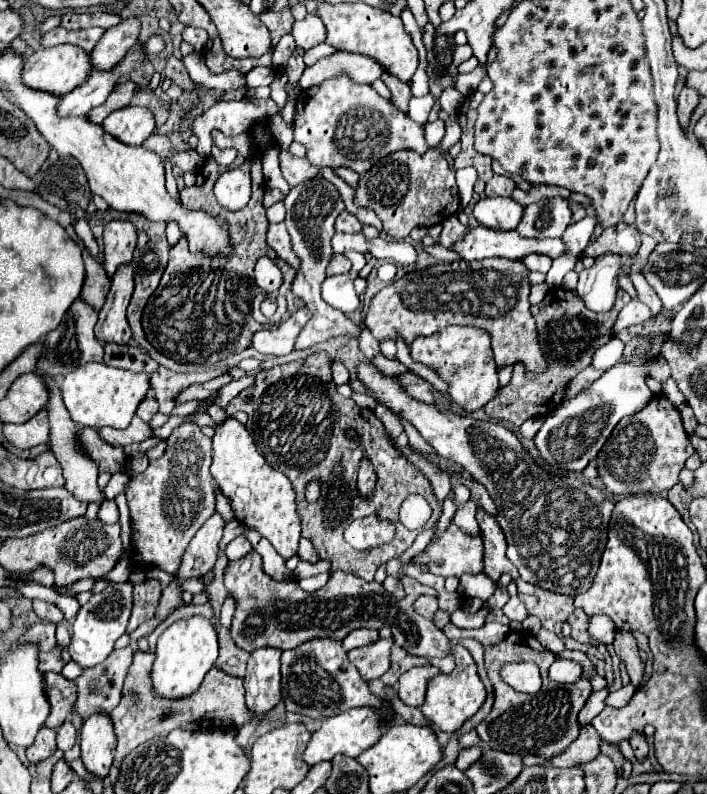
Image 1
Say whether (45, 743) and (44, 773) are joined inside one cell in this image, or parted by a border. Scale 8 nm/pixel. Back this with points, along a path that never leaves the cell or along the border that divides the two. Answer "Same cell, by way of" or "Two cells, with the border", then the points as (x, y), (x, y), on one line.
Two cells, with the border (32, 767), (51, 757), (57, 749)

